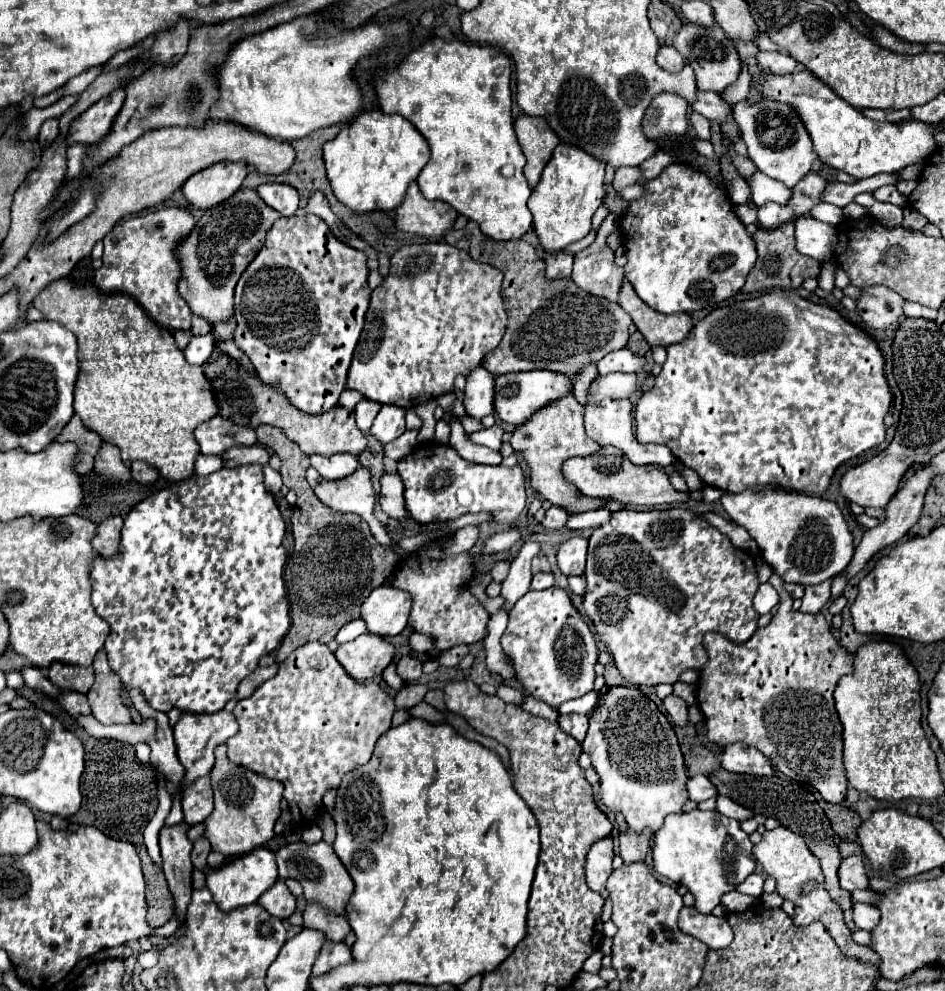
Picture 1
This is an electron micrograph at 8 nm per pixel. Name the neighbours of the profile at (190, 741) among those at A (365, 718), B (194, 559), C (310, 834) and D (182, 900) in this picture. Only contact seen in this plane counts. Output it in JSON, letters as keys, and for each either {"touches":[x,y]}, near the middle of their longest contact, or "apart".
{"A":{"touches":[238,727]},"B":{"touches":[203,713]},"C":"apart","D":{"touches":[174,823]}}

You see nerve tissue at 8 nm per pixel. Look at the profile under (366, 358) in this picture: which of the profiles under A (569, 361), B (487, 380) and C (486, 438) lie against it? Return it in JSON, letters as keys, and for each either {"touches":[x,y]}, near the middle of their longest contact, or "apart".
{"A":{"touches":[500,290]},"B":{"touches":[473,368]},"C":"apart"}

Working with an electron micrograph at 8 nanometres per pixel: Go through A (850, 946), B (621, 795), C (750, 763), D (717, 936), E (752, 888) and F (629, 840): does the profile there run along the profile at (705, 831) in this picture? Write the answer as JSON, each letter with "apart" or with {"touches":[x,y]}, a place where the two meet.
{"A":{"touches":[753,853]},"B":{"touches":[664,819]},"C":"apart","D":{"touches":[701,912]},"E":{"touches":[743,880]},"F":{"touches":[650,843]}}

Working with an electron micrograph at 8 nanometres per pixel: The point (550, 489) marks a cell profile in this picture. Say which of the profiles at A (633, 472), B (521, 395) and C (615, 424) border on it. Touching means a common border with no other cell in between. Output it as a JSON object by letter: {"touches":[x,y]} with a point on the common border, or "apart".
{"A":{"touches":[572,457]},"B":{"touches":[542,406]},"C":{"touches":[584,428]}}

